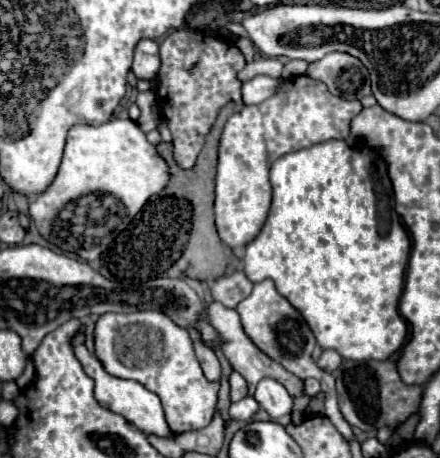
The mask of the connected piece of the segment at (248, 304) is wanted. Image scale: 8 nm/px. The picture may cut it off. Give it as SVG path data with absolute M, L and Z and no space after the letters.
M263 280L263 282L257 282L253 284L253 292L241 300L241 304L237 304L235 308L241 316L241 324L243 324L243 330L245 334L251 338L251 342L261 350L265 352L271 360L275 360L277 364L281 364L285 370L289 370L291 374L299 376L299 378L317 378L321 382L321 392L325 396L325 416L333 422L333 426L347 438L351 440L353 438L353 430L351 426L345 422L343 414L339 412L337 408L337 392L335 392L335 380L329 372L321 370L311 354L313 354L313 348L315 348L315 336L313 332L309 330L307 322L303 320L303 316L299 314L297 308L293 308L289 304L287 298L283 298L277 290L275 290L275 284L273 280Z

